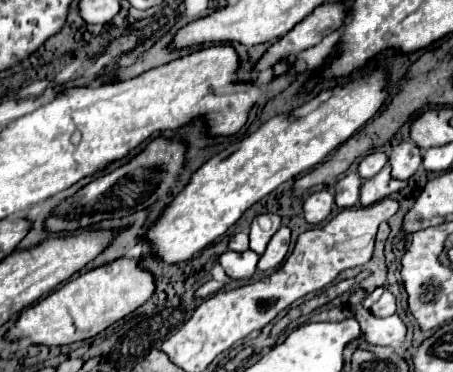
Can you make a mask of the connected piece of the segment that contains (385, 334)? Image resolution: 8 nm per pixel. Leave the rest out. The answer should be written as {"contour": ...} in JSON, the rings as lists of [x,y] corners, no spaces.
{"contour":[[[354,306],[354,310],[356,310],[356,320],[360,322],[360,328],[362,328],[362,336],[366,338],[368,344],[372,346],[390,344],[394,348],[402,346],[408,328],[398,314],[388,318],[376,318],[368,314],[362,306]]]}

